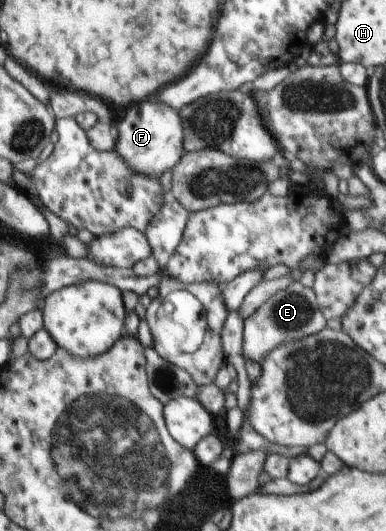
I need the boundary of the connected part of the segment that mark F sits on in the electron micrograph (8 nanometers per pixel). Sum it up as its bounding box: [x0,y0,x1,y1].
[113,99,184,177]

